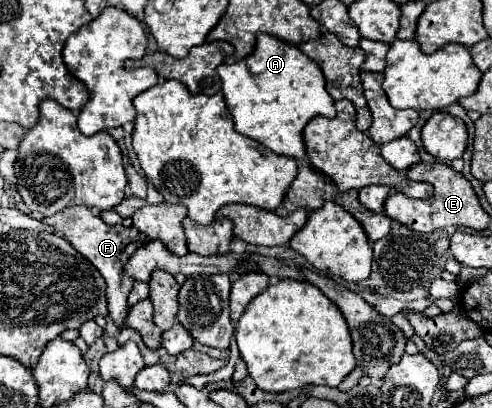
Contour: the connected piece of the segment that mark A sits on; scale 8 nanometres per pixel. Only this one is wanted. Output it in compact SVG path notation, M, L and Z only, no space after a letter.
M260 33L256 37L252 55L230 65L222 63L216 73L222 81L222 93L234 117L236 131L262 143L276 155L304 159L306 147L302 127L318 115L336 117L334 99L326 91L320 67L296 45L284 43L268 33Z

